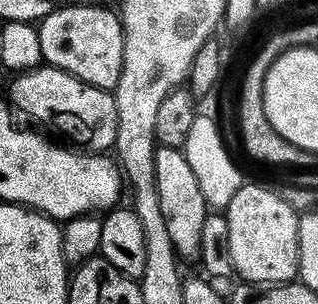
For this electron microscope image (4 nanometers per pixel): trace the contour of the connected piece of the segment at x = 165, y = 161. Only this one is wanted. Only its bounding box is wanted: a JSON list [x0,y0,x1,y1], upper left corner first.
[155,145,209,260]

